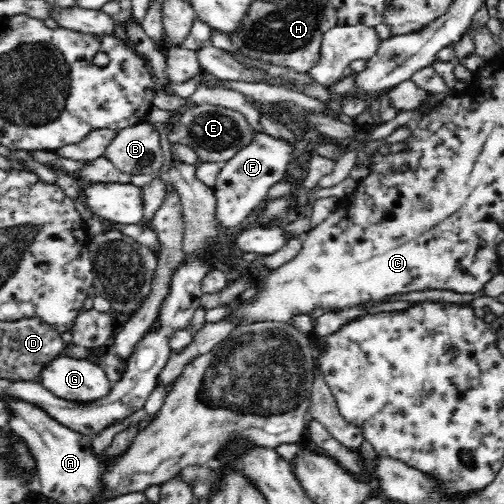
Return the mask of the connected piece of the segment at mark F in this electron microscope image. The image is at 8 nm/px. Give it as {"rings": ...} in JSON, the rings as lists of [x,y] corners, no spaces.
{"rings":[[[251,130],[250,142],[242,147],[230,160],[221,164],[220,170],[215,178],[213,195],[215,204],[215,223],[224,230],[234,230],[240,226],[248,214],[259,206],[268,190],[283,180],[288,172],[288,164],[292,160],[294,152],[294,141],[276,138],[264,131]]]}

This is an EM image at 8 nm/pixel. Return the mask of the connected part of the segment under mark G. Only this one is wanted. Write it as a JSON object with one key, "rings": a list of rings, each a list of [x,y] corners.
{"rings":[[[66,354],[46,364],[39,378],[58,398],[82,404],[108,396],[113,387],[98,364]]]}

